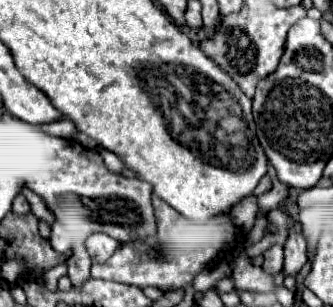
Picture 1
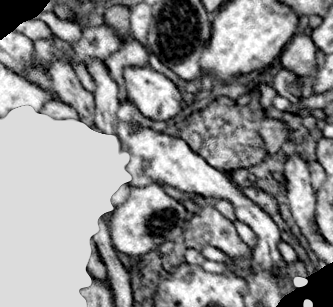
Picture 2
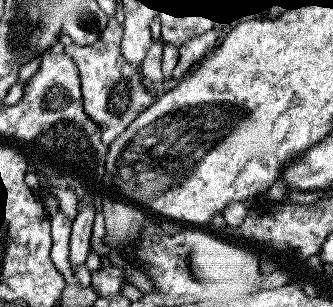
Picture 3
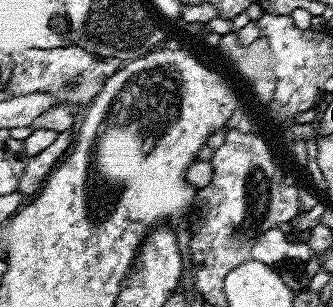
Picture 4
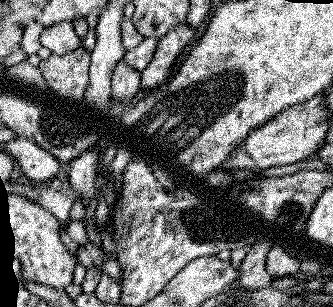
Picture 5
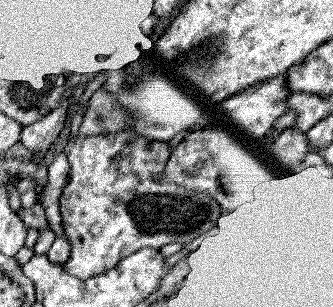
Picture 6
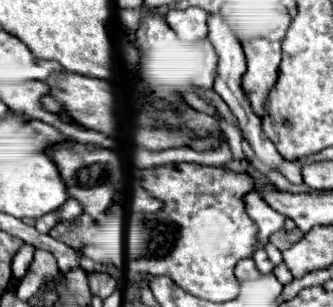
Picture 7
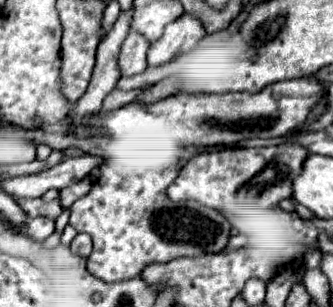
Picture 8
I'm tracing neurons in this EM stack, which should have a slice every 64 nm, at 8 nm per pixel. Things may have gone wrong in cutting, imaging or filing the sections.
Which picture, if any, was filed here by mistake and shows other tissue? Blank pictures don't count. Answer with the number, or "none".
2

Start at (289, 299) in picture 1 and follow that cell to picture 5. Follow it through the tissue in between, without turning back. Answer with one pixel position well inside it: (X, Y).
(92, 277)

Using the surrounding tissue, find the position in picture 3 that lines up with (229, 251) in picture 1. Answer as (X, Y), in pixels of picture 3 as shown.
(141, 261)

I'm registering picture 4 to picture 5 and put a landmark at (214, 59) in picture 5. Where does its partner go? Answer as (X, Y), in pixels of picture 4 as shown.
(66, 206)

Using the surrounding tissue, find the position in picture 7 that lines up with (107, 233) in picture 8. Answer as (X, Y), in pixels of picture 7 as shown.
(222, 250)

